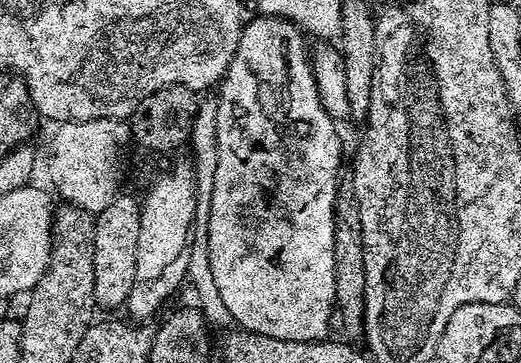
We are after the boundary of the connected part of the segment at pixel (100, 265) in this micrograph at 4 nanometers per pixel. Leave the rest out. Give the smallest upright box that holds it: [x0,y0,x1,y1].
[93,195,141,309]

